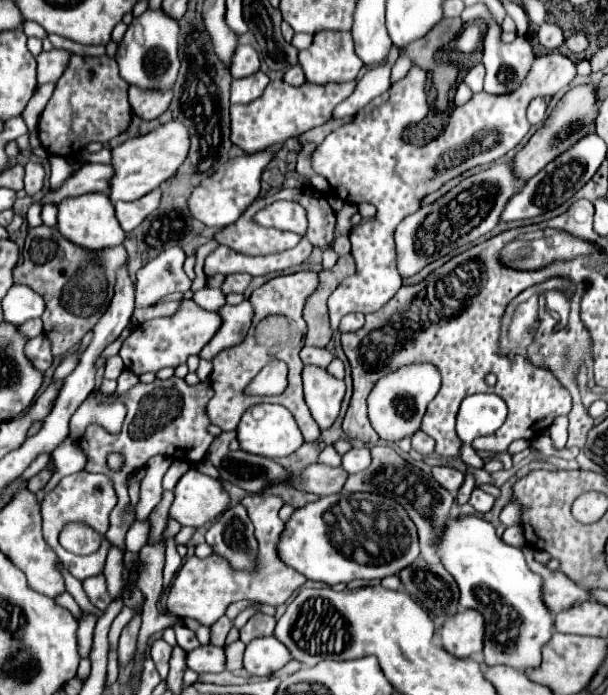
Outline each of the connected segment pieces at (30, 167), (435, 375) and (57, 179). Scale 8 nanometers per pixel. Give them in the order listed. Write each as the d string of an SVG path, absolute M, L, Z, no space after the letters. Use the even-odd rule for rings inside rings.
M30 161L26 165L26 175L24 175L24 191L26 191L26 195L32 197L42 189L44 175L46 175L46 171L44 171L44 167L40 163Z
M420 363L420 365L408 365L400 367L396 373L380 379L376 387L372 389L368 397L368 413L370 413L370 423L374 431L380 435L384 441L398 443L404 437L412 439L412 449L416 449L422 455L432 455L434 453L434 441L424 433L418 431L422 417L426 413L428 403L440 389L440 371L434 369L430 363Z
M48 157L50 161L50 167L52 167L52 175L50 175L50 185L52 187L60 187L68 177L70 173L74 171L74 165L70 165L66 159L62 157Z

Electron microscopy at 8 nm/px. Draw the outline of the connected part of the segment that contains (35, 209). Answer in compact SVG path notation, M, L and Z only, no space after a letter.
M38 203L30 205L30 209L28 209L28 213L26 213L26 223L28 223L28 227L38 227L38 225L42 225L40 211L42 211L42 207L40 207Z

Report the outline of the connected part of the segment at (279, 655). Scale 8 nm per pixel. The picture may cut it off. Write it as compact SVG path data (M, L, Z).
M276 637L254 639L244 649L244 669L256 677L268 677L290 661L288 649Z

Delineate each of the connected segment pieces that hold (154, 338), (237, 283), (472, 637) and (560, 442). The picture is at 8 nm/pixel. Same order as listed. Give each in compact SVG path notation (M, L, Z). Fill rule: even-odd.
M182 299L178 311L172 317L158 317L138 325L132 335L122 343L120 357L124 361L124 367L130 369L134 375L156 373L162 367L178 367L186 363L190 355L198 355L202 347L216 335L220 325L222 319L216 311L206 311L198 307L192 299Z
M240 273L240 275L228 275L222 283L222 291L224 293L244 293L246 287L250 285L254 277L248 273Z
M462 609L446 619L442 627L442 645L456 657L470 657L482 651L482 615Z
M566 415L556 417L548 431L550 431L550 437L556 447L565 447L568 438L568 417Z

